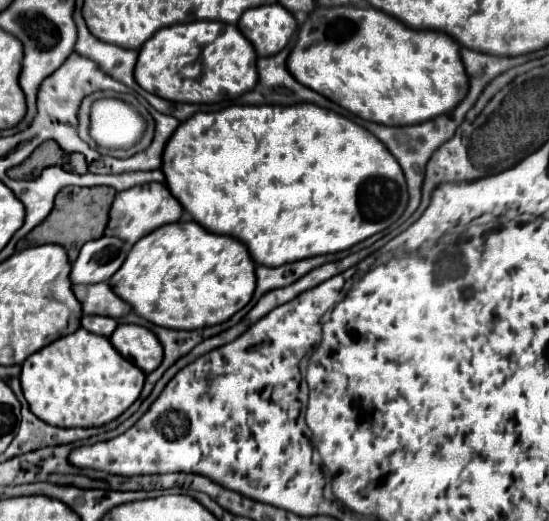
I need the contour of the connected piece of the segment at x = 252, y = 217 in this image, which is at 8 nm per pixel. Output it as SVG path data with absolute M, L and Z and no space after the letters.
M298 103L298 105L288 105L288 107L284 105L230 105L216 113L206 113L206 115L196 113L188 121L180 123L178 129L174 131L174 137L170 137L170 141L166 143L166 149L162 153L160 171L164 173L168 181L170 193L174 193L182 209L192 213L198 225L202 225L204 229L212 233L222 233L222 235L242 241L246 249L250 249L252 261L256 261L256 265L266 265L266 267L280 267L284 263L308 259L314 255L326 255L326 253L350 249L352 245L392 225L404 213L406 203L408 203L404 173L398 161L390 157L390 151L378 139L374 139L374 135L368 133L364 127L356 125L354 121L342 115L336 115L334 111L328 111L318 105L310 105L310 103Z

